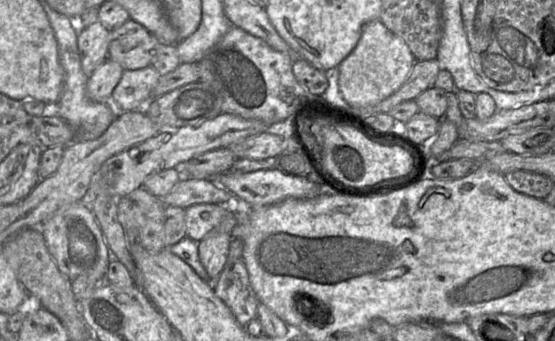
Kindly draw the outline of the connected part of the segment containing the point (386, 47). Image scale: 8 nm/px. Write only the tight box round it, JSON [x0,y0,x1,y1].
[337,19,415,107]

